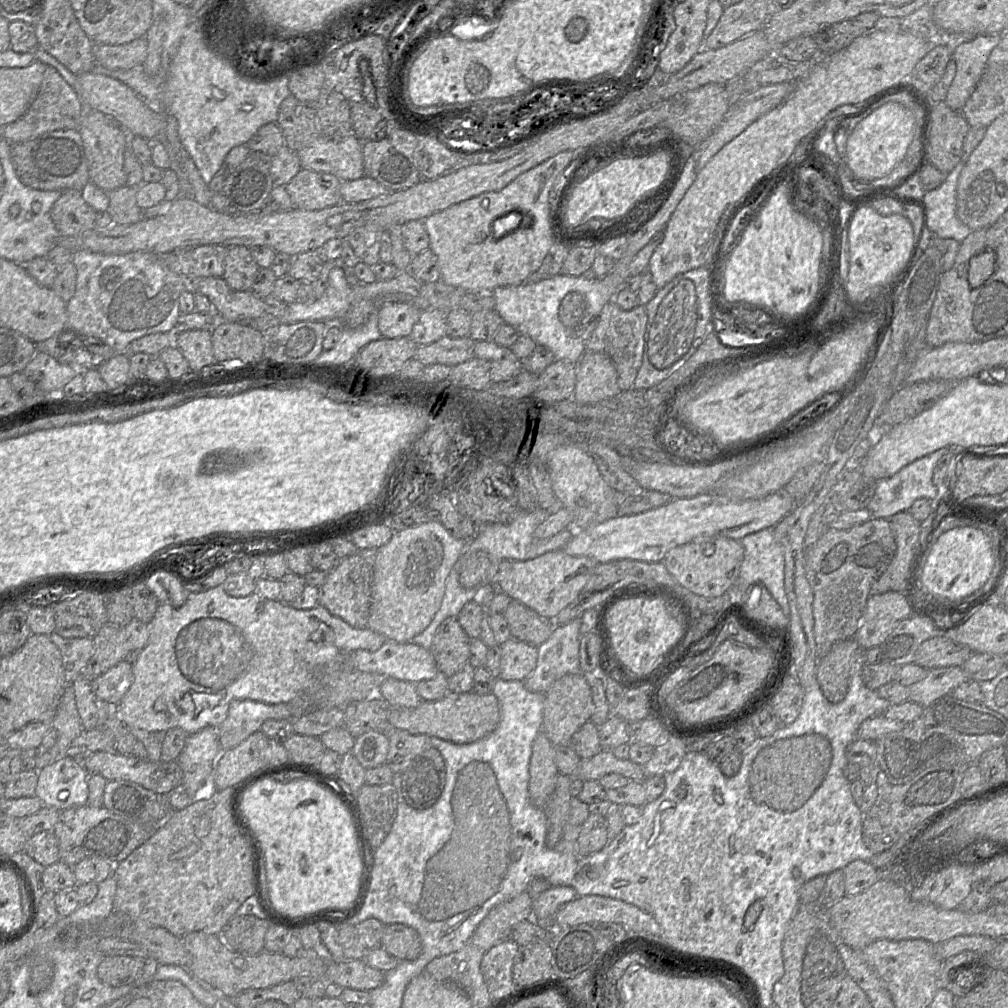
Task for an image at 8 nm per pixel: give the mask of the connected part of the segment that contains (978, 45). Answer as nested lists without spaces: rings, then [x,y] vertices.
[[[1002,34],[977,35],[955,44],[952,58],[956,62],[956,75],[945,99],[951,109],[961,112],[981,78],[990,53],[1001,39]]]

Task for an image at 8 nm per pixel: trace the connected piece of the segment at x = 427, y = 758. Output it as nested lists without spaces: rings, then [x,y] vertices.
[[[434,747],[416,756],[401,773],[402,796],[414,809],[427,809],[440,798],[446,784],[445,760]]]

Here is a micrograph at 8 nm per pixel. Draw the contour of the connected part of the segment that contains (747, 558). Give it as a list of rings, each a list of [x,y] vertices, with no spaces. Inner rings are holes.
[[[765,528],[740,540],[744,548],[738,583],[745,587],[763,583],[789,617],[790,607],[785,592],[785,561],[782,547],[773,535],[773,528]]]

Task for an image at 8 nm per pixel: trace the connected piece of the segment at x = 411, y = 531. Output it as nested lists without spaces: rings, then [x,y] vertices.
[[[437,521],[394,531],[391,539],[377,549],[367,626],[388,641],[400,643],[425,630],[441,606],[446,579],[466,547]]]

